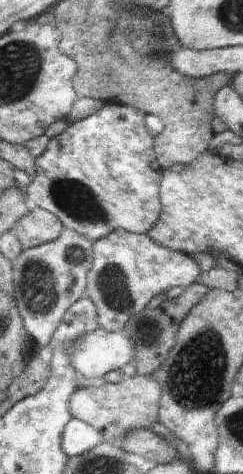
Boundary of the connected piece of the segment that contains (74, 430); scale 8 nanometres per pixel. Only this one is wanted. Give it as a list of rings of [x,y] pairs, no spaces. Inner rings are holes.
[[[72,417],[63,430],[61,447],[69,458],[89,453],[102,442],[103,436],[98,429]]]

